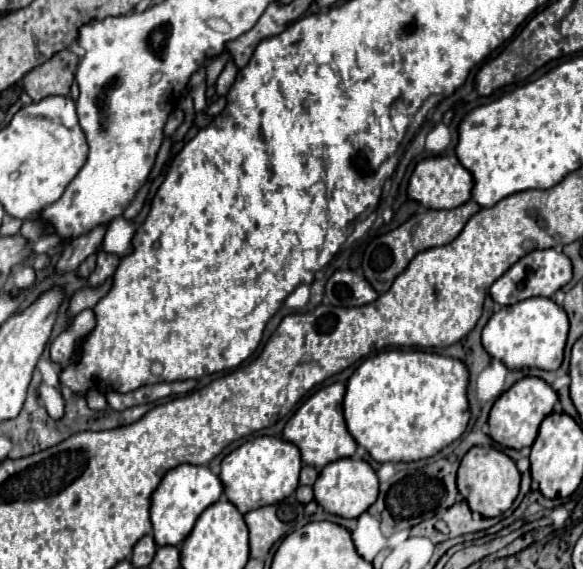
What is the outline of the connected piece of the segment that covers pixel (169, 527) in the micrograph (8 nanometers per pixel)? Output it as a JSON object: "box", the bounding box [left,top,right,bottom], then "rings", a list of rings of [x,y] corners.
{"box":[151,465,223,547],"rings":[[[177,465],[173,467],[157,485],[157,489],[151,495],[151,523],[153,523],[153,539],[155,545],[165,547],[165,545],[181,545],[185,537],[191,533],[197,517],[213,505],[219,495],[223,493],[223,485],[217,475],[211,473],[207,465]]]}

